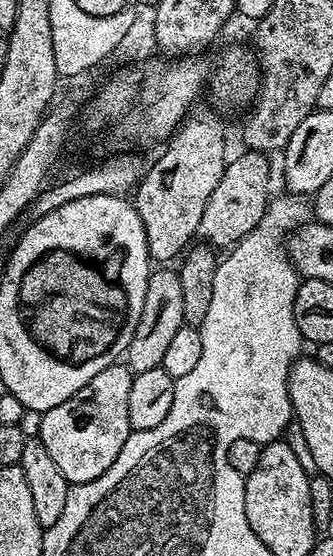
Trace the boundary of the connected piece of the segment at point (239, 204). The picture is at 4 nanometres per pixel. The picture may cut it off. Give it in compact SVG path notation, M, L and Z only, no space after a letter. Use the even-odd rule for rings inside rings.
M241 151L234 161L232 158L226 164L223 179L219 179L215 191L211 191L211 199L207 199L207 208L203 210L203 223L197 228L197 237L202 242L221 251L228 250L263 219L271 200L268 159L264 152Z

